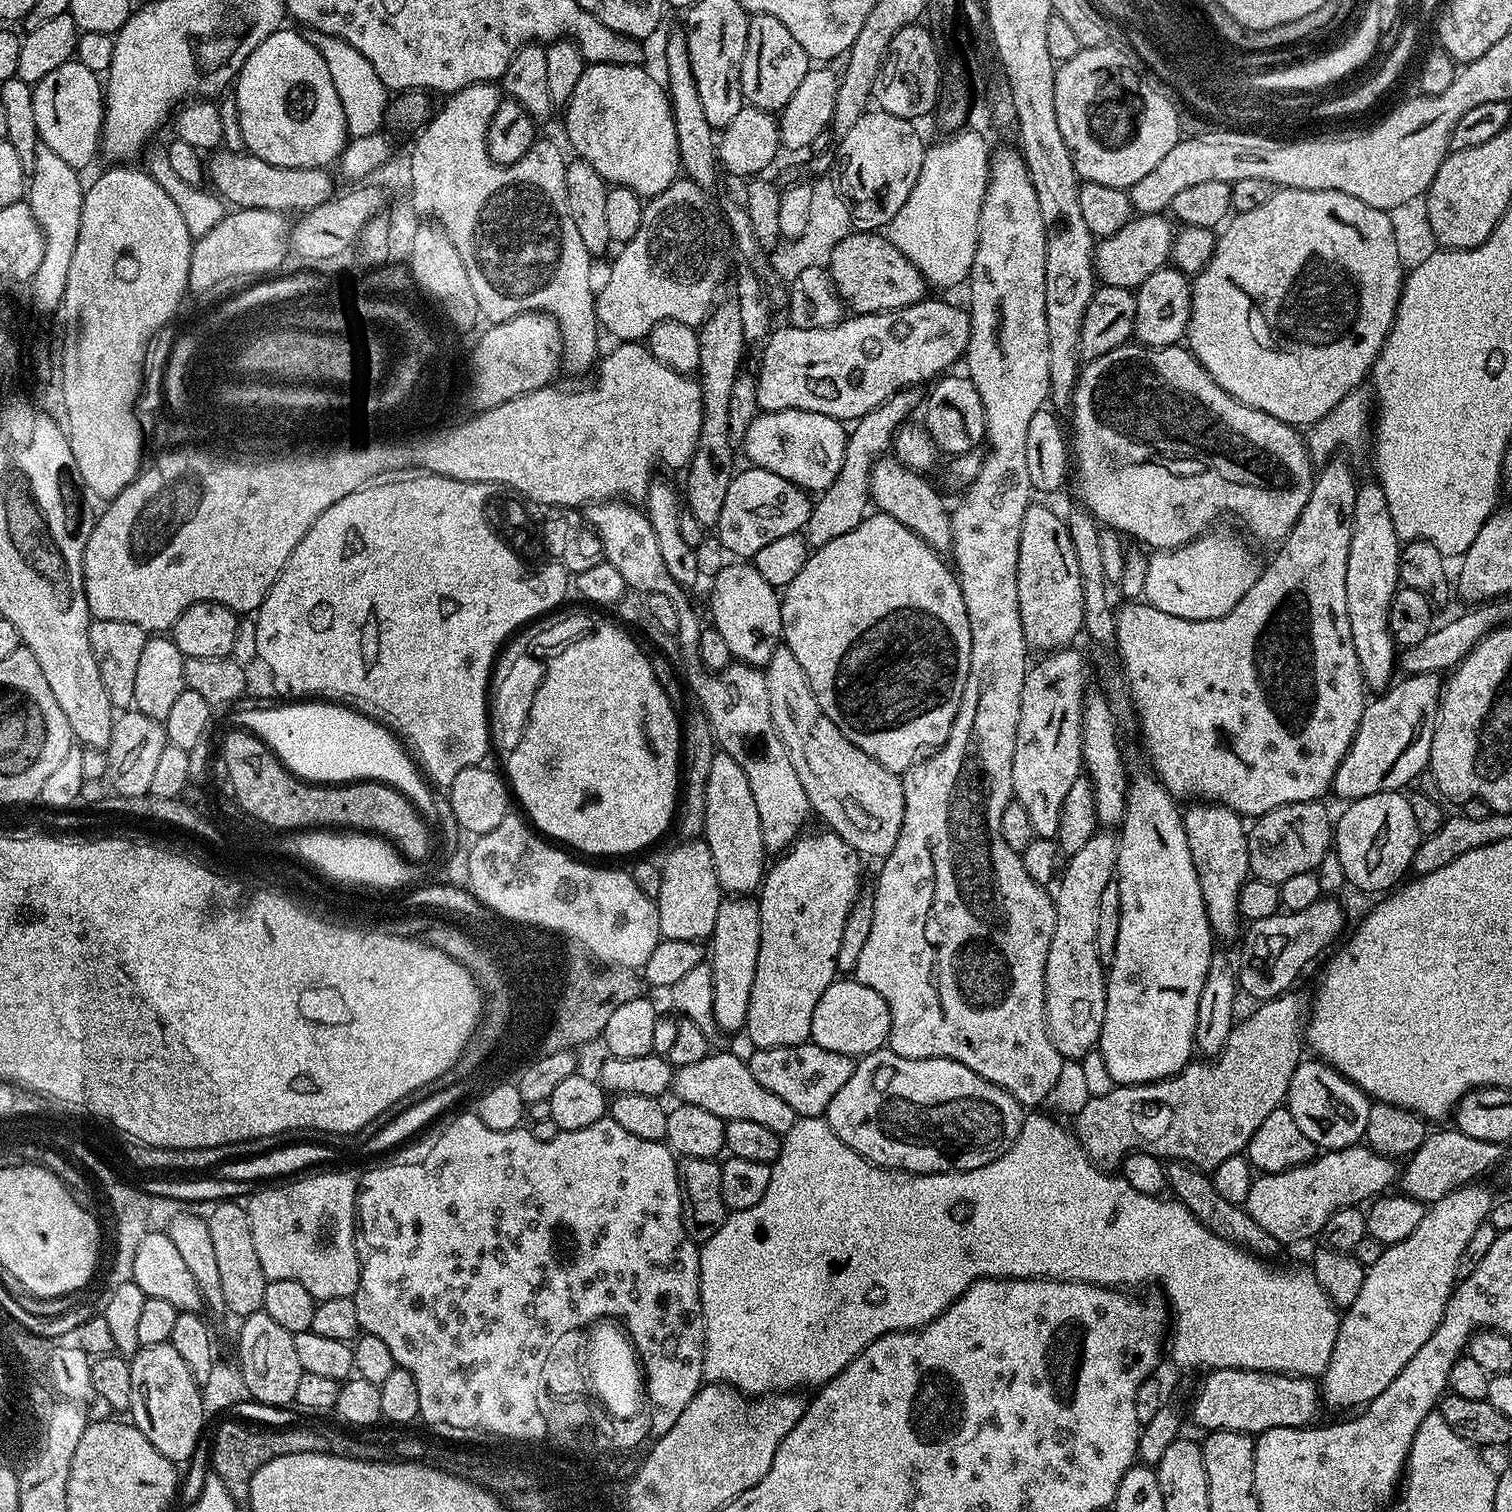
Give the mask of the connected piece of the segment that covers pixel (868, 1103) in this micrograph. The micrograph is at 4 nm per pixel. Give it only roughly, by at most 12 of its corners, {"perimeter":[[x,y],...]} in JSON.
{"perimeter":[[859,1057],[828,1125],[879,1168],[1010,1150],[1011,1094],[942,1058]]}

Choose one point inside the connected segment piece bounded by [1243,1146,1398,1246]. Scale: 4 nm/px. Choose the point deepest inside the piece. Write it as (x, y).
(1293, 1205)

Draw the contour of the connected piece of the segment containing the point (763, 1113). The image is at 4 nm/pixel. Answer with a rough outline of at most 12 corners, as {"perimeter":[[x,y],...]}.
{"perimeter":[[713,1051],[672,1073],[671,1095],[781,1134],[797,1114],[747,1063]]}

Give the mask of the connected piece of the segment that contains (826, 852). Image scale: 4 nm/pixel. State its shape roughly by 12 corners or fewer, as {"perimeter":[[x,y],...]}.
{"perimeter":[[831,830],[793,840],[758,889],[744,1028],[803,1044],[837,979],[861,857]]}

